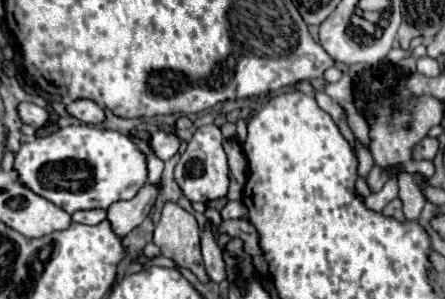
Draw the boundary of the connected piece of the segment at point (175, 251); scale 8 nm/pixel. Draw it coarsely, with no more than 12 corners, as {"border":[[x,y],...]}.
{"border":[[167,202],[153,242],[163,256],[209,282],[191,212]]}

